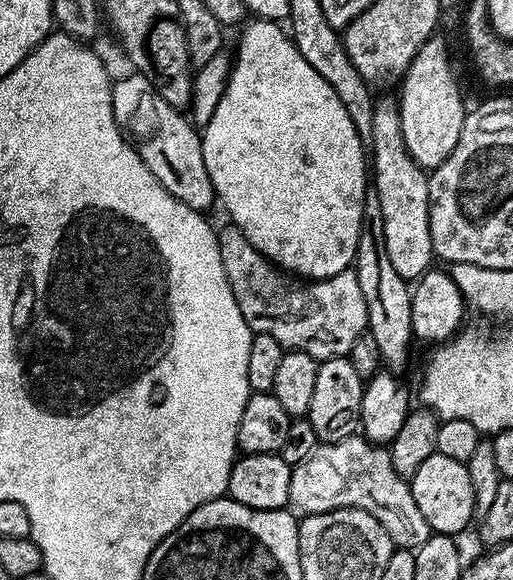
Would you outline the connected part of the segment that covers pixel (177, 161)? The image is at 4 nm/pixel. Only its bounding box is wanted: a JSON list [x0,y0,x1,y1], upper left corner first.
[111,72,217,211]

